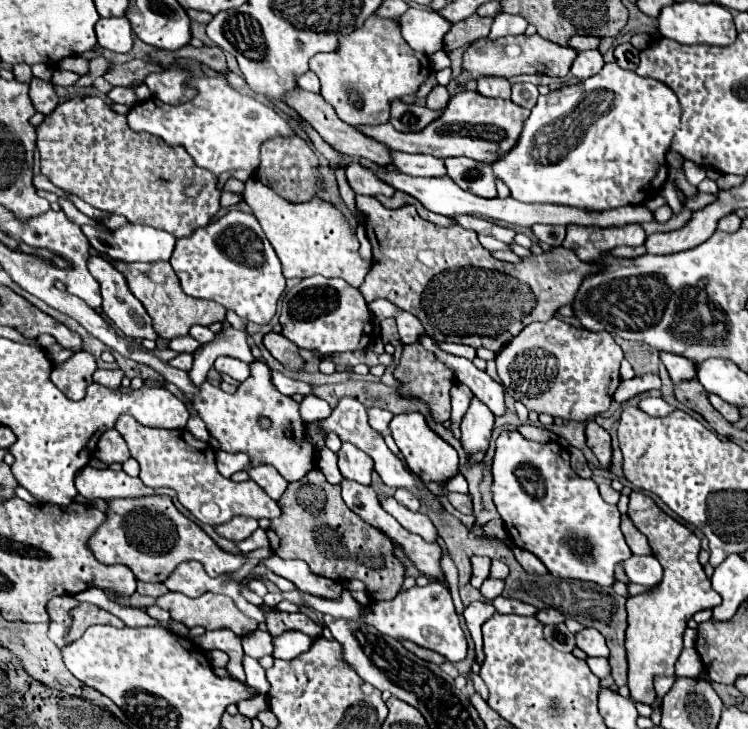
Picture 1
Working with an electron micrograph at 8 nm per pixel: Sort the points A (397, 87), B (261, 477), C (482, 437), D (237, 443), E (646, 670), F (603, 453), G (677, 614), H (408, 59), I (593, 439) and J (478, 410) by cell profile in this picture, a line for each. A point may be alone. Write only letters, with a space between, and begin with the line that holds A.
A H
B
C J
D
E G
F I

